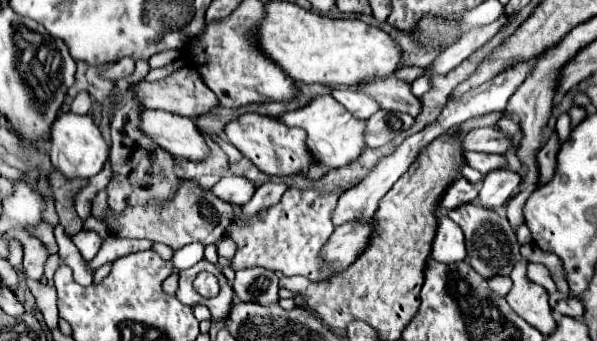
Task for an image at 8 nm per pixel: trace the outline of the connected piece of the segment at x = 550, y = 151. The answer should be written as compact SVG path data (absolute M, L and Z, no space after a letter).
M553 130L551 136L547 138L547 142L545 142L545 144L541 146L541 150L537 152L537 164L539 164L539 174L541 174L539 184L547 182L547 180L553 176L555 164L557 164L557 160L555 160L557 150L559 150L559 136L557 136L557 132Z

